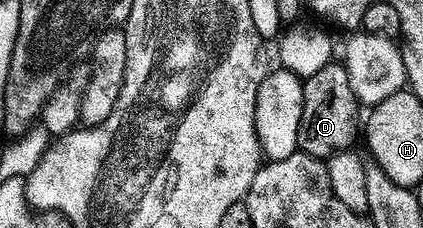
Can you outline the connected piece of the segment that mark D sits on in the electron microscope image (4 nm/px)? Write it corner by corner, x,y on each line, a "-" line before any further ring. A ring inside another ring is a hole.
331,60
314,75
303,79
303,85
304,99
297,136
299,153
327,160
330,155
349,149
356,134
358,136
358,126
356,130
358,103
354,96
354,88
350,88
350,76
344,65

